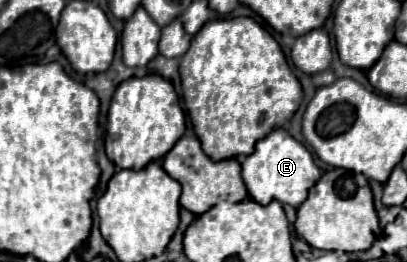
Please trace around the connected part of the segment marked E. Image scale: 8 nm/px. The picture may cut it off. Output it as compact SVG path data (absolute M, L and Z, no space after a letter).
M274 129L270 135L258 141L254 153L248 155L242 163L242 179L246 183L248 195L260 205L280 201L300 207L306 201L308 191L318 183L320 175L322 171L314 163L312 153L284 129Z

